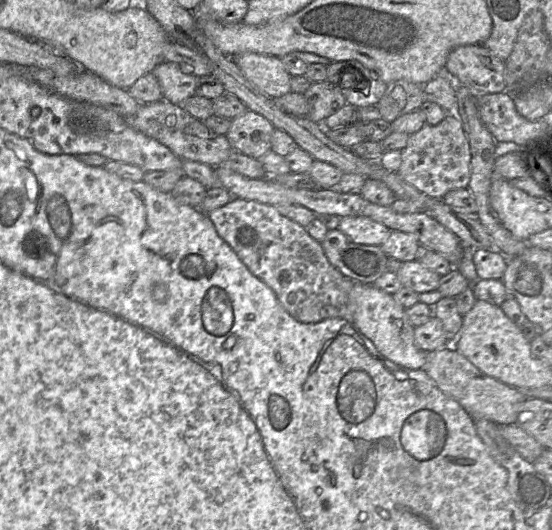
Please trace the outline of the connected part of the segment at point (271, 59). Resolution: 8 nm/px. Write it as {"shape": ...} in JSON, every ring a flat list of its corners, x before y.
{"shape":[[246,52,232,57,245,78,259,91,270,98,278,98,291,92,291,75,286,71,281,58,259,53]]}

